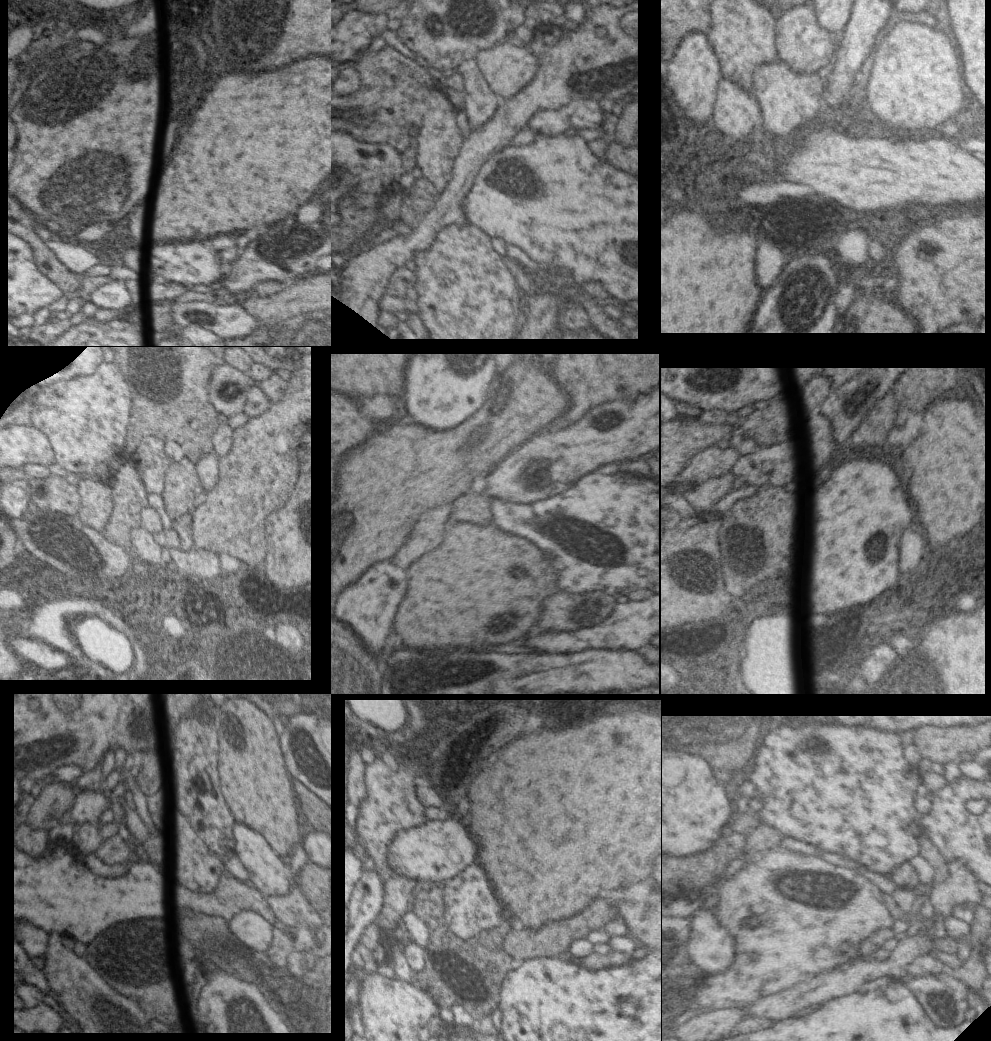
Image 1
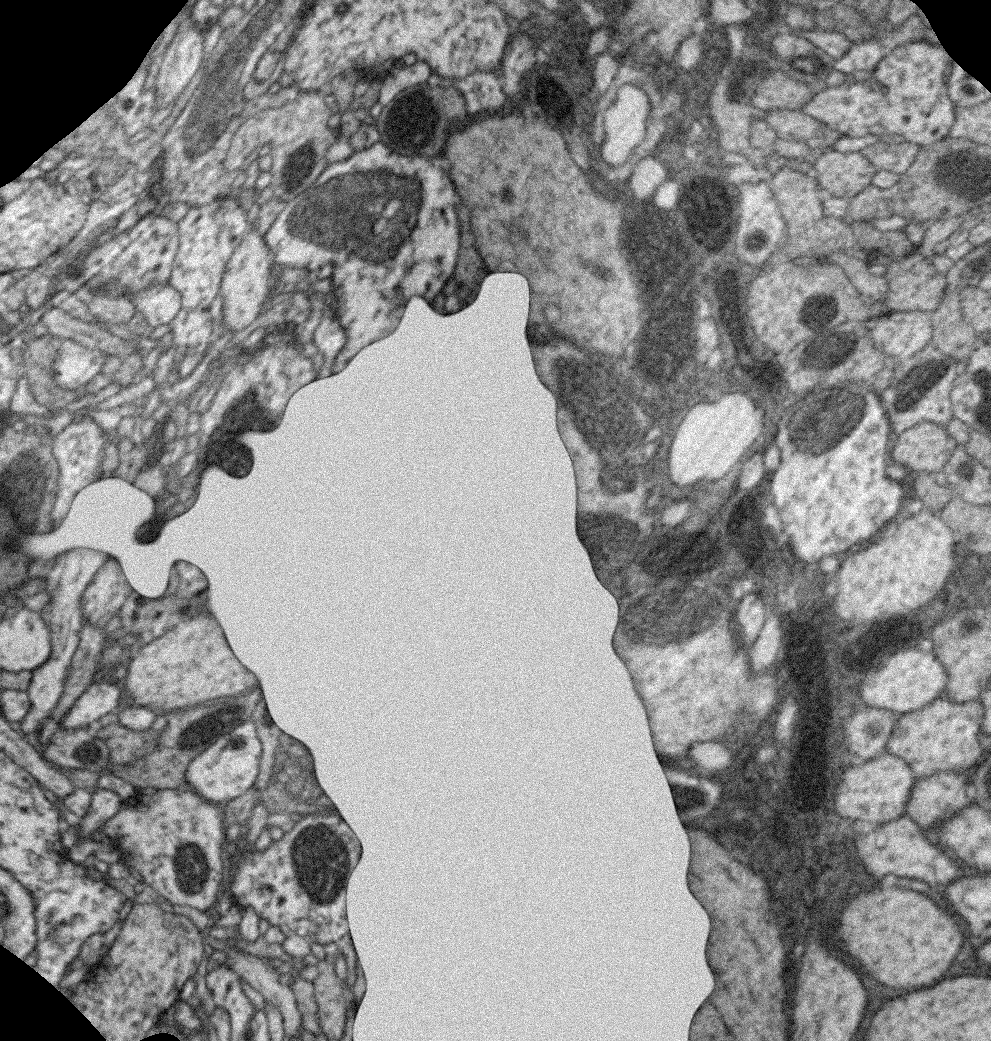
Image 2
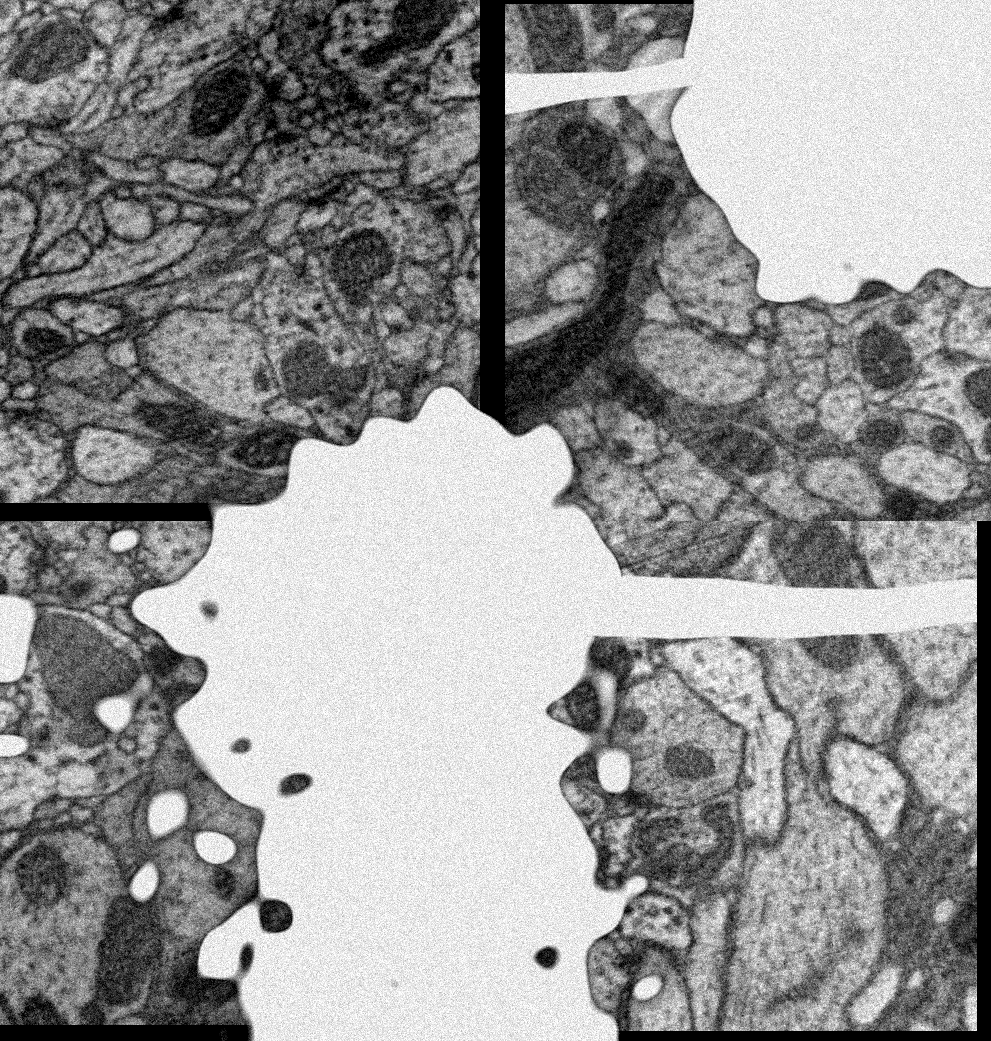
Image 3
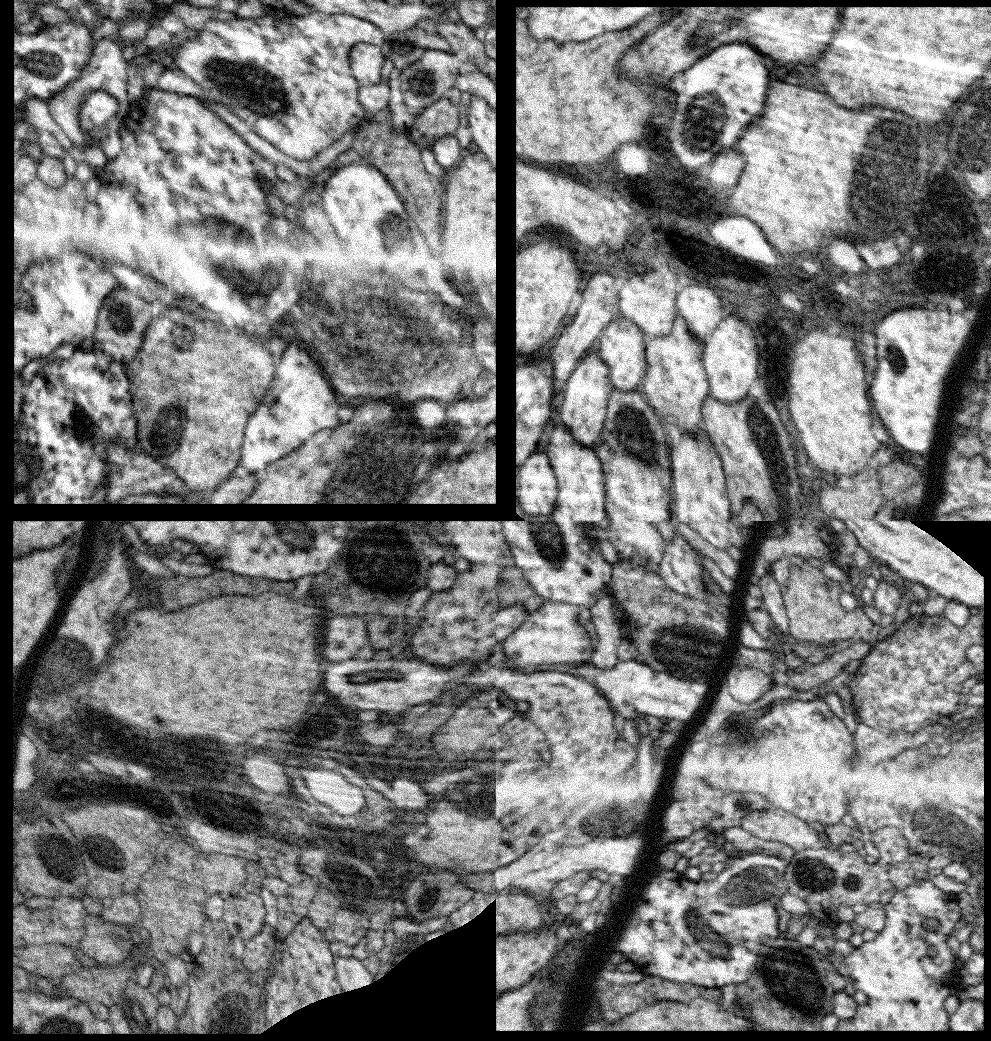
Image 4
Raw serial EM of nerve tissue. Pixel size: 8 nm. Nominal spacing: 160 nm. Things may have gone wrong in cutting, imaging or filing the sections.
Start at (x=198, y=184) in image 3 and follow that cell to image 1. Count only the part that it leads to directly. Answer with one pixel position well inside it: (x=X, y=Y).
(x=560, y=201)

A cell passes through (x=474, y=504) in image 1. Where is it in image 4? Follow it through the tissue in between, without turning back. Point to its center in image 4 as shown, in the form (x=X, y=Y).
(x=134, y=476)

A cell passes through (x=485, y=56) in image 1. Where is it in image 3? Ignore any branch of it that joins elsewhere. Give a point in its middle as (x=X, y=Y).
(x=456, y=138)

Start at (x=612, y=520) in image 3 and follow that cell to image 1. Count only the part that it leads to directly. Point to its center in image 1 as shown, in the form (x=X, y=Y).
(x=742, y=31)

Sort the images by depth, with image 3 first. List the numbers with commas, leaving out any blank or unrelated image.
3, 2, 4, 1

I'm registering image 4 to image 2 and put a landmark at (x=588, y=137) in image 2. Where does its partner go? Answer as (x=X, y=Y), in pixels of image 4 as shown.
(x=301, y=735)

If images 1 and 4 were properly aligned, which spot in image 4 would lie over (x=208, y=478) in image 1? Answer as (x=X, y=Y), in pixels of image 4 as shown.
(x=216, y=917)

